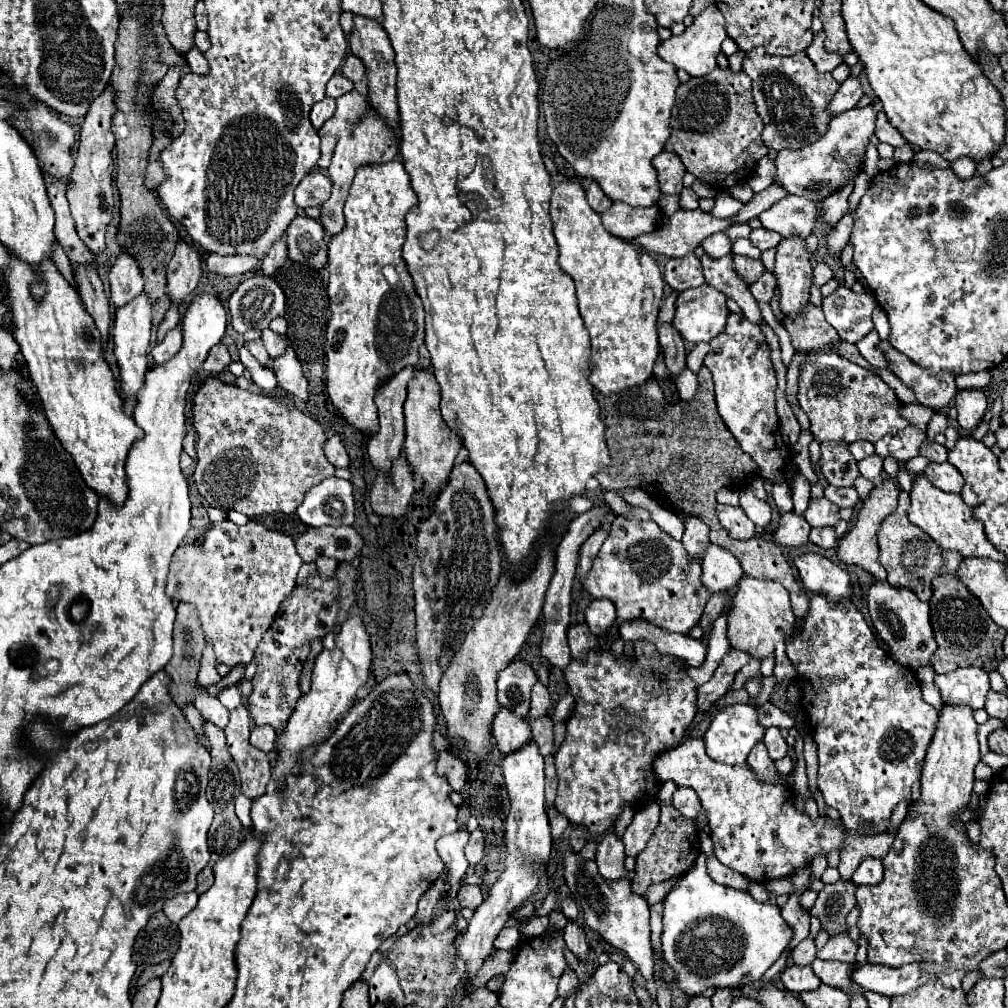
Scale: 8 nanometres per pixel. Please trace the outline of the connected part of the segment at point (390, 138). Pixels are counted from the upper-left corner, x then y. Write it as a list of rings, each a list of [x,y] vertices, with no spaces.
[[[368,107],[366,111],[366,117],[362,119],[360,125],[356,125],[354,129],[348,129],[344,135],[340,135],[338,139],[338,145],[334,149],[334,155],[332,155],[332,163],[328,167],[328,177],[332,181],[332,195],[330,199],[320,207],[320,225],[324,227],[326,235],[338,235],[344,227],[344,213],[342,213],[342,207],[344,207],[344,201],[348,197],[348,189],[352,185],[352,179],[356,175],[356,169],[360,167],[366,167],[366,165],[376,165],[376,163],[388,163],[388,161],[394,161],[394,157],[398,155],[398,139],[394,135],[392,129],[388,129],[386,121],[382,117],[376,115],[376,111],[372,111]]]

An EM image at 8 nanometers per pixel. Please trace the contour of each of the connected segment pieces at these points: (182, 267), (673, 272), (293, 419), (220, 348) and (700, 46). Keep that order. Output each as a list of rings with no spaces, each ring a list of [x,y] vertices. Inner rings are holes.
[[[184,239],[178,241],[176,253],[168,263],[168,295],[174,301],[184,301],[202,277],[202,259]]]
[[[694,253],[682,259],[670,259],[666,263],[664,279],[672,287],[672,291],[678,291],[678,293],[692,289],[692,287],[700,287],[704,283],[700,259],[696,259]]]
[[[208,377],[194,395],[192,419],[194,429],[198,431],[198,461],[194,471],[194,483],[198,487],[198,493],[212,507],[218,507],[222,511],[234,509],[250,519],[272,513],[290,515],[302,503],[304,493],[310,487],[334,475],[334,465],[328,463],[322,451],[322,445],[326,441],[322,427],[300,409],[282,407],[274,399],[268,399],[260,393],[242,391],[236,385],[222,383],[216,377]]]
[[[218,343],[216,347],[210,349],[210,355],[208,355],[206,361],[202,363],[202,369],[204,369],[204,371],[212,371],[212,373],[222,373],[222,371],[228,367],[230,361],[232,361],[232,359],[230,359],[230,353],[228,353],[226,345],[224,345],[224,343]]]
[[[710,5],[698,17],[694,17],[694,23],[690,27],[686,27],[686,31],[682,35],[678,35],[678,37],[672,35],[670,39],[662,41],[658,47],[658,55],[664,61],[674,63],[678,69],[688,71],[692,77],[704,77],[716,69],[716,57],[720,53],[720,45],[728,37],[724,23],[726,23],[724,15],[714,5]]]

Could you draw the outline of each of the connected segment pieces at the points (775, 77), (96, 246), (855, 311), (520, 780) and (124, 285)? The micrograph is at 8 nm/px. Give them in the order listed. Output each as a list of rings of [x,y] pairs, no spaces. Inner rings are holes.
[[[756,47],[746,51],[742,71],[752,79],[756,111],[764,121],[762,141],[770,151],[800,149],[808,143],[814,143],[822,137],[822,133],[828,131],[832,115],[826,107],[838,91],[840,83],[830,73],[818,73],[804,51],[798,55],[782,57],[768,55],[764,47]]]
[[[108,85],[100,97],[92,103],[88,109],[82,129],[80,129],[80,145],[76,153],[76,165],[70,175],[70,189],[68,189],[68,203],[70,211],[76,223],[76,231],[80,239],[88,245],[92,253],[102,253],[106,243],[106,231],[112,221],[112,209],[114,209],[114,193],[112,193],[112,149],[114,149],[114,133],[110,129],[110,119],[116,113],[114,105],[114,87]]]
[[[844,285],[836,293],[822,299],[822,311],[826,321],[838,331],[840,339],[846,343],[856,343],[862,339],[872,325],[872,311],[876,301],[868,293],[854,293]]]
[[[532,741],[524,745],[520,751],[506,755],[502,761],[502,769],[504,769],[508,797],[512,803],[510,813],[506,817],[506,831],[504,831],[506,869],[502,871],[498,881],[488,889],[488,897],[476,909],[464,935],[460,935],[454,943],[460,959],[464,959],[468,965],[468,981],[476,977],[476,971],[482,967],[484,959],[492,953],[494,949],[492,941],[496,939],[498,931],[516,913],[516,907],[532,895],[540,875],[546,869],[550,845],[552,845],[550,825],[548,825],[546,807],[544,807],[544,757],[538,753],[536,743]]]
[[[120,253],[114,267],[110,269],[110,295],[116,307],[132,301],[144,289],[144,277],[136,259],[128,253]]]

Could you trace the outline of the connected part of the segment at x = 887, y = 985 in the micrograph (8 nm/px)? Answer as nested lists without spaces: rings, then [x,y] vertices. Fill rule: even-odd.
[[[864,963],[856,967],[856,971],[852,973],[852,981],[866,991],[894,997],[912,991],[912,987],[918,987],[920,971],[918,971],[918,963],[900,965],[900,967]]]

